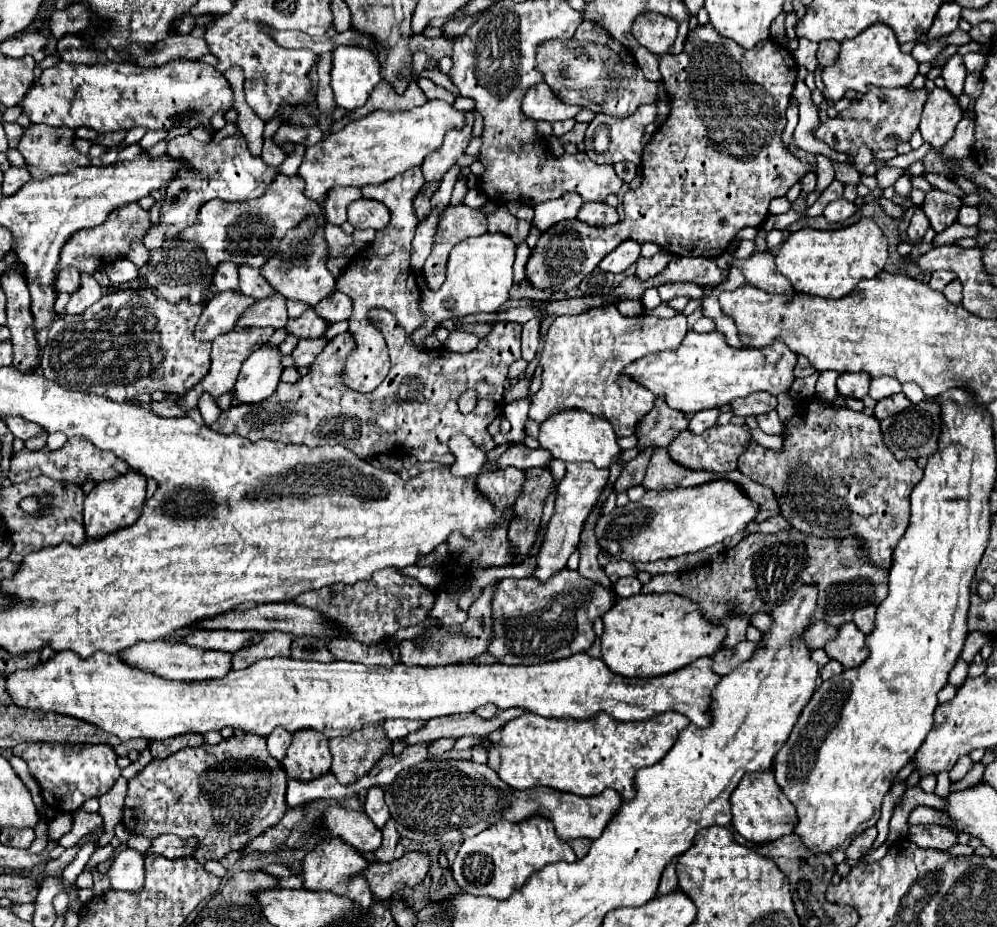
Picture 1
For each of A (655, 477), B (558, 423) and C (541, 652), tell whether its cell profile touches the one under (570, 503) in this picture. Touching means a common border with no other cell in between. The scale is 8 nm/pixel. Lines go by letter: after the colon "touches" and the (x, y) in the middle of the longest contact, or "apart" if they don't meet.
A: apart
B: touches (588, 461)
C: touches (550, 575)

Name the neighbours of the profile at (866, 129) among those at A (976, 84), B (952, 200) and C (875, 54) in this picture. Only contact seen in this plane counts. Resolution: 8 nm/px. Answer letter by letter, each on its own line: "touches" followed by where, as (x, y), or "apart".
A: apart
B: apart
C: touches (884, 87)

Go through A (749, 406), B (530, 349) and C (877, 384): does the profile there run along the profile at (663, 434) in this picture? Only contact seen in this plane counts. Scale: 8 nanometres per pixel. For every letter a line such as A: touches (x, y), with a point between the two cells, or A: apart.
A: apart
B: apart
C: apart

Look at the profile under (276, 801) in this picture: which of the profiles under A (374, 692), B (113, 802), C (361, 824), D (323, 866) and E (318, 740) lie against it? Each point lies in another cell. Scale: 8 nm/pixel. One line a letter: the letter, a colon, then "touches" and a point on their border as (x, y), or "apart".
A: touches (252, 732)
B: touches (123, 801)
C: apart
D: apart
E: touches (284, 769)

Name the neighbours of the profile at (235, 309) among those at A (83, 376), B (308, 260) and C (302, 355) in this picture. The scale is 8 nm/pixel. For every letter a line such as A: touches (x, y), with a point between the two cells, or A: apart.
A: touches (198, 321)
B: apart
C: apart

